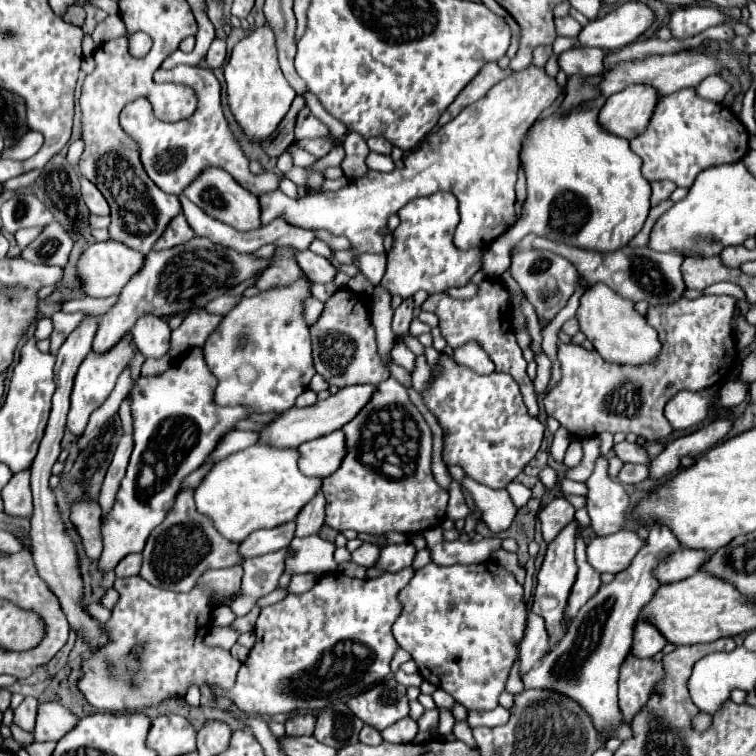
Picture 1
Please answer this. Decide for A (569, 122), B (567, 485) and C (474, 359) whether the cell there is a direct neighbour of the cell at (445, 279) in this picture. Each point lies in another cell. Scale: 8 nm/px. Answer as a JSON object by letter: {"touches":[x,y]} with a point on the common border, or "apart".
{"A":{"touches":[481,259]},"B":"apart","C":"apart"}

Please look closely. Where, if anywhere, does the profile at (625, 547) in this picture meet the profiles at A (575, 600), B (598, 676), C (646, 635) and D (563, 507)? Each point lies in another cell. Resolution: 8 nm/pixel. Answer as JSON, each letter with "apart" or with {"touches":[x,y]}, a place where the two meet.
{"A":{"touches":[589,563]},"B":{"touches":[631,560]},"C":"apart","D":"apart"}

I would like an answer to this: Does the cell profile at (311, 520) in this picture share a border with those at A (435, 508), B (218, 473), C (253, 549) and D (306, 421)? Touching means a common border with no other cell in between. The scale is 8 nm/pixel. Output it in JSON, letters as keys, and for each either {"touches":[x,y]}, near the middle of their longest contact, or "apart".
{"A":{"touches":[325,505]},"B":{"touches":[306,503]},"C":{"touches":[295,528]},"D":"apart"}

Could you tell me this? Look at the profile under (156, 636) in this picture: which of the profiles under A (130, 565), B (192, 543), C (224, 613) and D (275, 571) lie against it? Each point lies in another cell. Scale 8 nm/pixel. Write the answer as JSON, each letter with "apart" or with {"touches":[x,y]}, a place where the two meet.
{"A":{"touches":[126,577]},"B":{"touches":[192,587]},"C":{"touches":[210,614]},"D":{"touches":[240,582]}}

